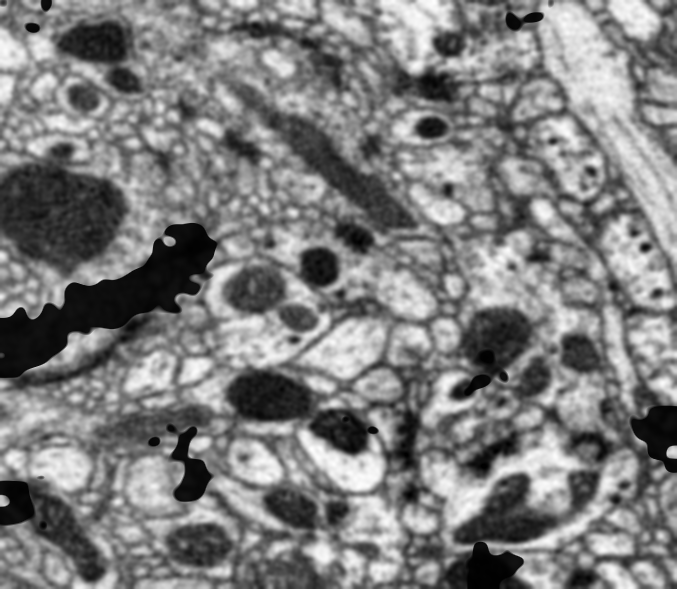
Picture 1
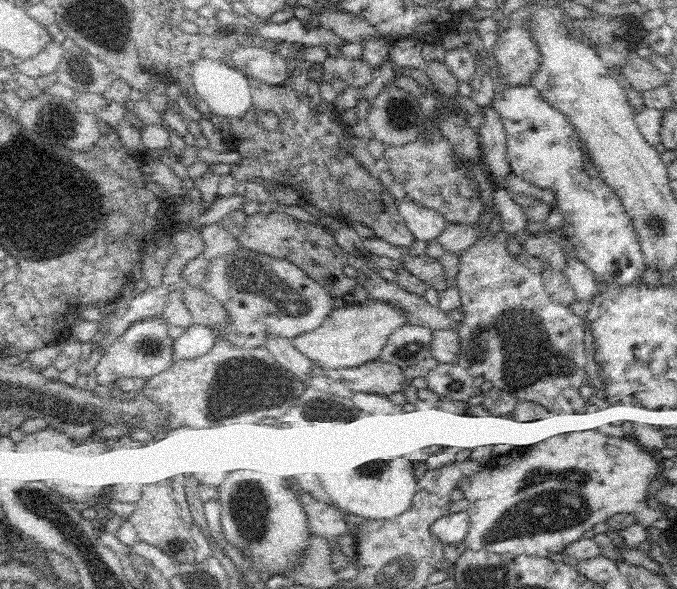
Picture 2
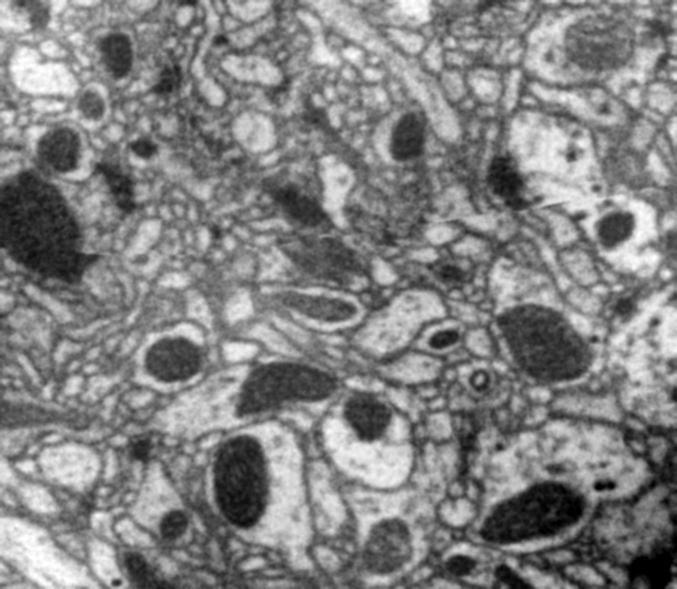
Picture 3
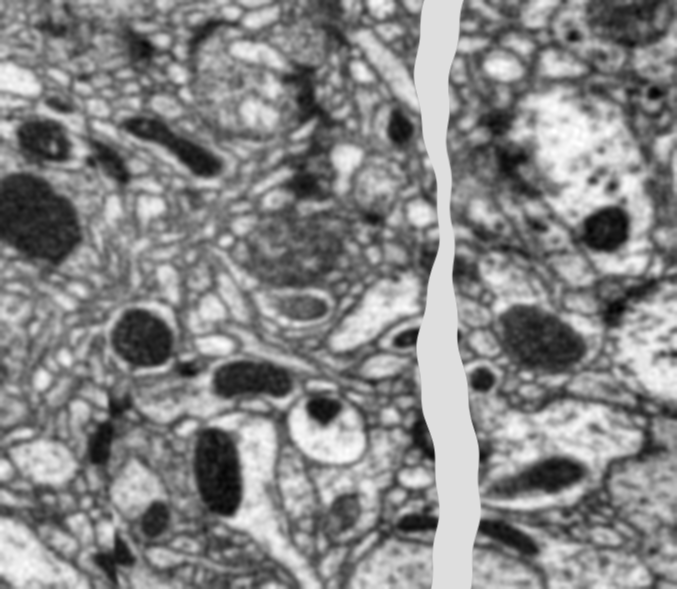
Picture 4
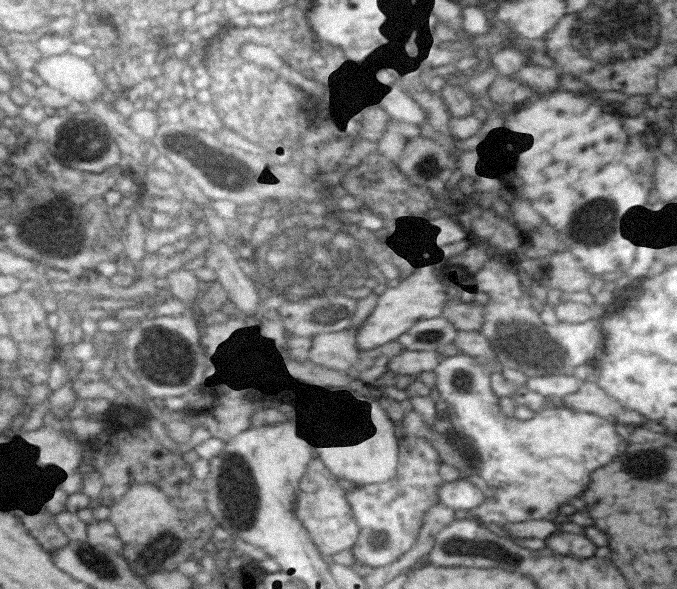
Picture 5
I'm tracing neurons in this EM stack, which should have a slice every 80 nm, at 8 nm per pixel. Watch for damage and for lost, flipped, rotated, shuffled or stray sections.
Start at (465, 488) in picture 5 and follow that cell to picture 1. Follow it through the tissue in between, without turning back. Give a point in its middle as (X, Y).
(419, 521)

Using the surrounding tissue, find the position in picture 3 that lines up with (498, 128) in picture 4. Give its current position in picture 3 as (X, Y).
(483, 146)

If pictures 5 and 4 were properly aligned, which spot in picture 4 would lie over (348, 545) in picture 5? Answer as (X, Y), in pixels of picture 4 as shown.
(315, 517)

